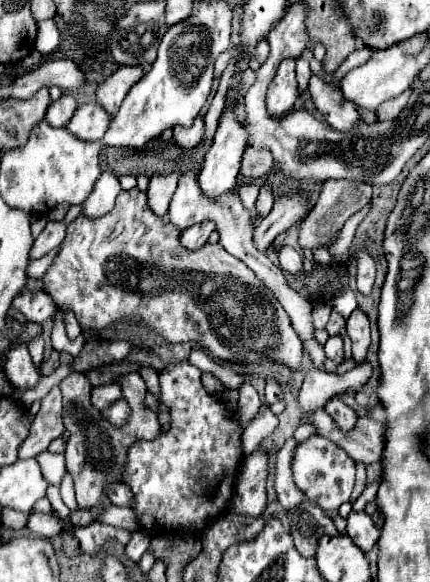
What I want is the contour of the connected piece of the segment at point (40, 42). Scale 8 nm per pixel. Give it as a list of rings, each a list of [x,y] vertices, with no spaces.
[[[40,21],[38,23],[38,37],[36,37],[34,47],[42,55],[52,53],[56,49],[56,45],[58,45],[58,39],[60,39],[60,33],[58,33],[54,21]]]

